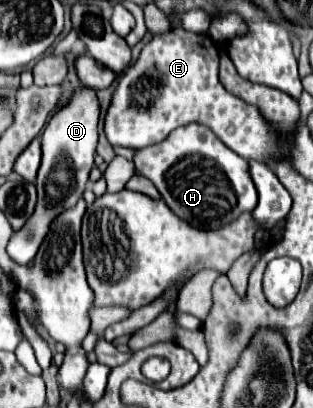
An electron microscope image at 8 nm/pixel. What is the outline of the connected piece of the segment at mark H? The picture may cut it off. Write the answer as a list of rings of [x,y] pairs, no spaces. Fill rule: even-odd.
[[[187,124],[161,144],[135,152],[135,168],[149,178],[165,204],[197,230],[219,230],[257,206],[257,190],[245,158],[229,150],[209,128]]]

